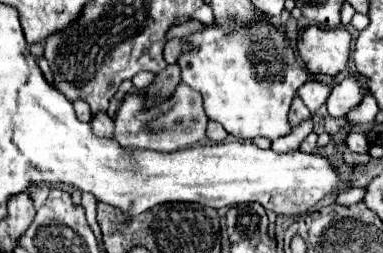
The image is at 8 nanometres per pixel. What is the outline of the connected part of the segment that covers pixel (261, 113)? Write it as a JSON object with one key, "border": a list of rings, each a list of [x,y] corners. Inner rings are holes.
{"border":[[[233,18],[225,26],[217,22],[209,22],[203,26],[203,30],[187,34],[185,40],[189,42],[189,50],[179,54],[177,64],[181,68],[183,82],[195,88],[197,92],[201,92],[203,102],[205,102],[205,114],[209,120],[219,122],[231,136],[239,140],[253,140],[257,136],[275,140],[279,136],[285,136],[291,130],[287,112],[299,86],[307,82],[307,72],[297,64],[297,58],[289,46],[287,32],[281,30],[281,26],[275,20],[265,18],[265,20],[253,20],[247,24],[239,24]],[[255,62],[269,62],[271,66],[269,70],[265,70],[263,76],[257,76]]]}

